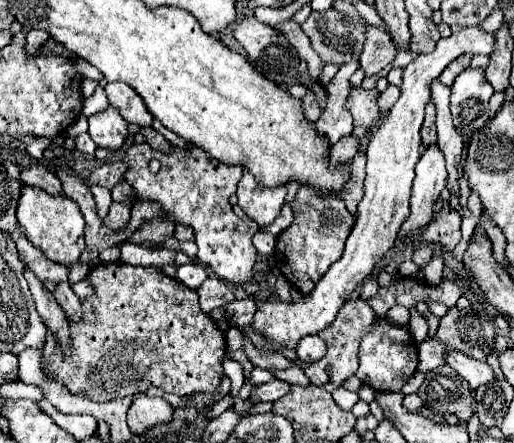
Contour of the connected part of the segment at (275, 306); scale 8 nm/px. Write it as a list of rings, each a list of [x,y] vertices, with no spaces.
[[[468,26],[460,32],[454,32],[450,38],[438,40],[434,52],[418,54],[406,68],[404,80],[400,86],[398,104],[394,104],[388,112],[386,122],[372,132],[368,148],[366,148],[366,180],[364,180],[364,198],[358,204],[356,224],[346,240],[346,250],[342,258],[328,268],[328,272],[320,278],[316,288],[302,296],[298,302],[288,304],[278,298],[270,298],[258,302],[258,310],[252,320],[252,328],[270,344],[282,346],[288,350],[296,350],[298,340],[304,336],[318,334],[326,330],[350,294],[356,290],[360,282],[364,282],[380,258],[392,248],[400,226],[406,216],[410,216],[410,192],[414,180],[414,168],[420,158],[420,128],[424,122],[424,106],[430,100],[430,82],[442,74],[442,70],[456,60],[460,54],[490,54],[494,52],[494,34],[486,32],[480,26]]]

